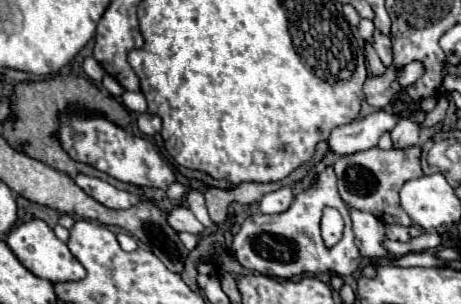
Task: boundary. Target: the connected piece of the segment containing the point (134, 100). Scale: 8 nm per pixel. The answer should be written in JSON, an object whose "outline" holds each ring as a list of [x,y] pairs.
{"outline":[[[125,91],[122,95],[122,103],[133,112],[143,113],[147,110],[147,102],[141,91]]]}

